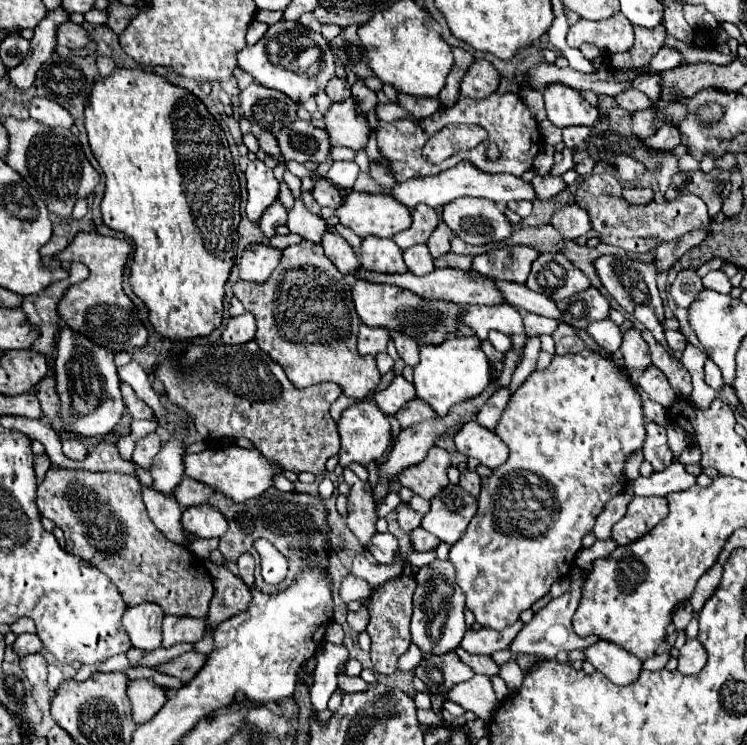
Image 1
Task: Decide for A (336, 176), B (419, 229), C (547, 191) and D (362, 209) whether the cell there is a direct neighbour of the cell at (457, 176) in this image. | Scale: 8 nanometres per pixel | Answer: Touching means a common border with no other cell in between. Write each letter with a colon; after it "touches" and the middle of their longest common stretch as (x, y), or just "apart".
A: touches (356, 180)
B: touches (423, 203)
C: touches (534, 190)
D: touches (385, 193)

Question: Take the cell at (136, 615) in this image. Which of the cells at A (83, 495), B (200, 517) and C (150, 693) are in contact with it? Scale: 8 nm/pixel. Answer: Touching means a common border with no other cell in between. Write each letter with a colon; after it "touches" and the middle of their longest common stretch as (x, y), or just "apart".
A: touches (149, 601)
B: apart
C: apart

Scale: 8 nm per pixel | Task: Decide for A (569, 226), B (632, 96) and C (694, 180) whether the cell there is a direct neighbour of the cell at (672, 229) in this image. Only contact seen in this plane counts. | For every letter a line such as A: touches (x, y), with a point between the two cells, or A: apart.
A: touches (586, 212)
B: apart
C: touches (700, 199)

